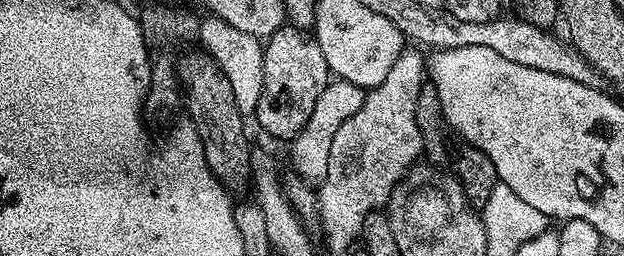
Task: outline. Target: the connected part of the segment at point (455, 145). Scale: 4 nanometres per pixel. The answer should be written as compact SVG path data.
M430 82L424 83L417 94L417 126L423 135L423 151L426 159L434 167L456 176L463 183L467 199L471 201L472 205L482 206L492 194L493 188L499 183L497 170L493 166L493 162L489 162L489 158L485 158L485 154L481 150L477 150L477 146L473 146L468 140L463 140L460 136L455 135L453 126L449 126L449 122L445 118L441 98L437 94L435 85Z

